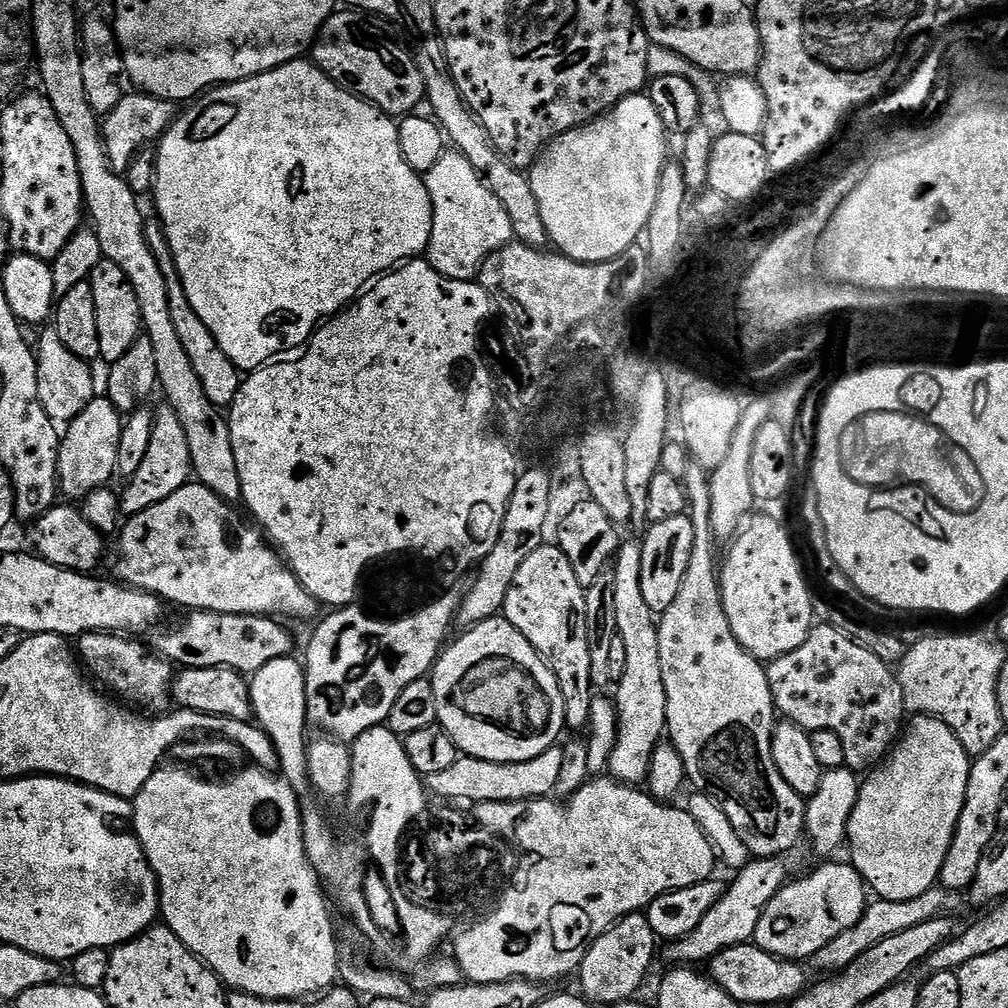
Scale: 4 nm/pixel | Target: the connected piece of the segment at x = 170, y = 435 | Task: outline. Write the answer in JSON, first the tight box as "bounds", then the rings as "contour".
{"bounds":[119,406,193,517],"contour":[[[167,406],[155,409],[154,426],[150,438],[150,450],[146,450],[146,458],[142,466],[138,466],[138,474],[127,477],[124,492],[119,493],[120,511],[125,517],[142,514],[142,510],[150,510],[158,502],[170,498],[184,484],[189,483],[193,475],[190,446],[186,442],[186,430],[182,430],[182,422],[178,422],[178,414]]]}

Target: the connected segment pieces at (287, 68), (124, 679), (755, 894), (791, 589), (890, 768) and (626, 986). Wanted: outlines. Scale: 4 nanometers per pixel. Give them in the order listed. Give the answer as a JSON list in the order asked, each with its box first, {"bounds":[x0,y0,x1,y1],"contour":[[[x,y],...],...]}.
[{"bounds":[152,58,432,374],"contour":[[[297,58],[269,72],[263,72],[245,80],[236,80],[233,84],[217,86],[207,94],[201,95],[191,106],[185,108],[188,109],[185,112],[183,109],[177,115],[176,121],[168,127],[167,132],[158,141],[158,147],[155,149],[155,151],[157,150],[156,181],[152,184],[153,190],[156,191],[157,213],[155,212],[155,215],[158,217],[161,226],[164,228],[166,238],[170,242],[170,254],[174,254],[174,266],[182,278],[182,286],[186,290],[186,298],[190,302],[190,306],[194,306],[194,314],[198,314],[198,318],[202,318],[202,322],[206,322],[206,330],[210,330],[210,334],[214,334],[214,338],[218,342],[222,354],[226,354],[226,358],[230,358],[230,362],[236,368],[239,368],[241,373],[247,374],[254,372],[257,368],[262,368],[265,365],[273,363],[274,358],[279,357],[276,355],[279,352],[286,351],[287,348],[303,349],[306,342],[311,340],[313,332],[321,324],[325,323],[329,318],[343,312],[373,281],[383,276],[385,272],[390,272],[393,268],[409,260],[423,257],[427,253],[430,234],[432,233],[432,199],[424,185],[423,175],[415,172],[406,162],[406,158],[402,158],[402,146],[398,146],[397,121],[381,108],[377,108],[375,104],[371,104],[368,100],[363,100],[360,96],[356,96],[352,92],[347,92],[339,84],[334,83],[311,59]]]},{"bounds":[78,632,174,714],"contour":[[[87,632],[85,636],[79,637],[78,656],[83,667],[89,673],[92,671],[109,688],[109,693],[117,692],[112,694],[119,697],[125,705],[136,710],[147,710],[152,714],[163,713],[169,707],[168,700],[170,704],[174,696],[173,665],[155,651],[147,652],[136,640],[139,639],[129,638],[124,634]]]},{"bounds":[662,858,790,966],"contour":[[[756,858],[739,869],[733,875],[736,877],[732,884],[730,880],[727,885],[722,898],[714,906],[710,906],[706,918],[702,918],[702,922],[698,922],[698,926],[694,926],[690,934],[680,940],[671,941],[665,947],[668,948],[665,952],[663,949],[662,956],[669,960],[669,965],[700,966],[696,964],[710,962],[719,952],[730,946],[749,943],[755,937],[756,927],[766,906],[772,901],[774,894],[778,894],[789,883],[790,875],[788,876],[788,868],[784,862],[780,858]]]},{"bounds":[718,516,814,662],"contour":[[[755,516],[747,521],[746,526],[741,527],[727,545],[728,553],[722,556],[718,575],[722,606],[726,610],[730,630],[734,630],[734,638],[738,638],[740,645],[757,660],[771,662],[782,654],[790,654],[790,650],[798,650],[798,646],[802,646],[802,642],[806,642],[806,638],[812,633],[814,596],[813,593],[808,593],[808,584],[804,581],[800,560],[796,557],[796,548],[792,545],[787,530],[772,516]]]},{"bounds":[846,715,972,902],"contour":[[[915,715],[911,720],[888,755],[863,777],[846,837],[846,852],[848,848],[852,855],[850,863],[856,873],[873,893],[877,892],[875,895],[879,899],[894,902],[918,898],[937,887],[942,862],[946,862],[946,854],[965,805],[972,761],[954,732],[940,719]]]},{"bounds":[579,912,658,1005],"contour":[[[632,912],[617,920],[612,928],[607,928],[590,946],[580,963],[579,991],[593,1005],[616,1004],[623,1005],[624,1001],[633,999],[636,991],[644,984],[648,971],[652,968],[652,959],[658,956],[658,937],[650,930],[650,922],[644,912]]]}]

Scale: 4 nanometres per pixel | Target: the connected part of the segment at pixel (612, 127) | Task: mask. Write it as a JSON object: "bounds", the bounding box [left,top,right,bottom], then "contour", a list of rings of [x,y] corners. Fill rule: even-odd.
{"bounds":[527,94,670,264],"contour":[[[637,94],[618,101],[609,112],[589,124],[551,140],[527,173],[534,198],[538,198],[538,210],[542,210],[542,222],[546,222],[549,241],[563,255],[581,264],[601,264],[603,260],[623,257],[639,236],[641,239],[650,222],[650,210],[654,210],[658,198],[658,182],[670,160],[668,139],[669,133],[662,118],[658,118],[658,110],[654,110],[651,95]]]}

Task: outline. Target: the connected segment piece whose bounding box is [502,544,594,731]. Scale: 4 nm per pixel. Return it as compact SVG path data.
M543 544L538 550L534 550L534 553L530 554L518 568L514 582L507 591L506 602L502 609L504 618L534 646L536 652L547 661L548 667L554 673L562 693L565 727L569 731L571 729L583 731L587 727L591 716L590 706L594 697L594 685L590 676L590 651L586 634L585 594L585 585L578 582L569 558L562 553L559 545Z

